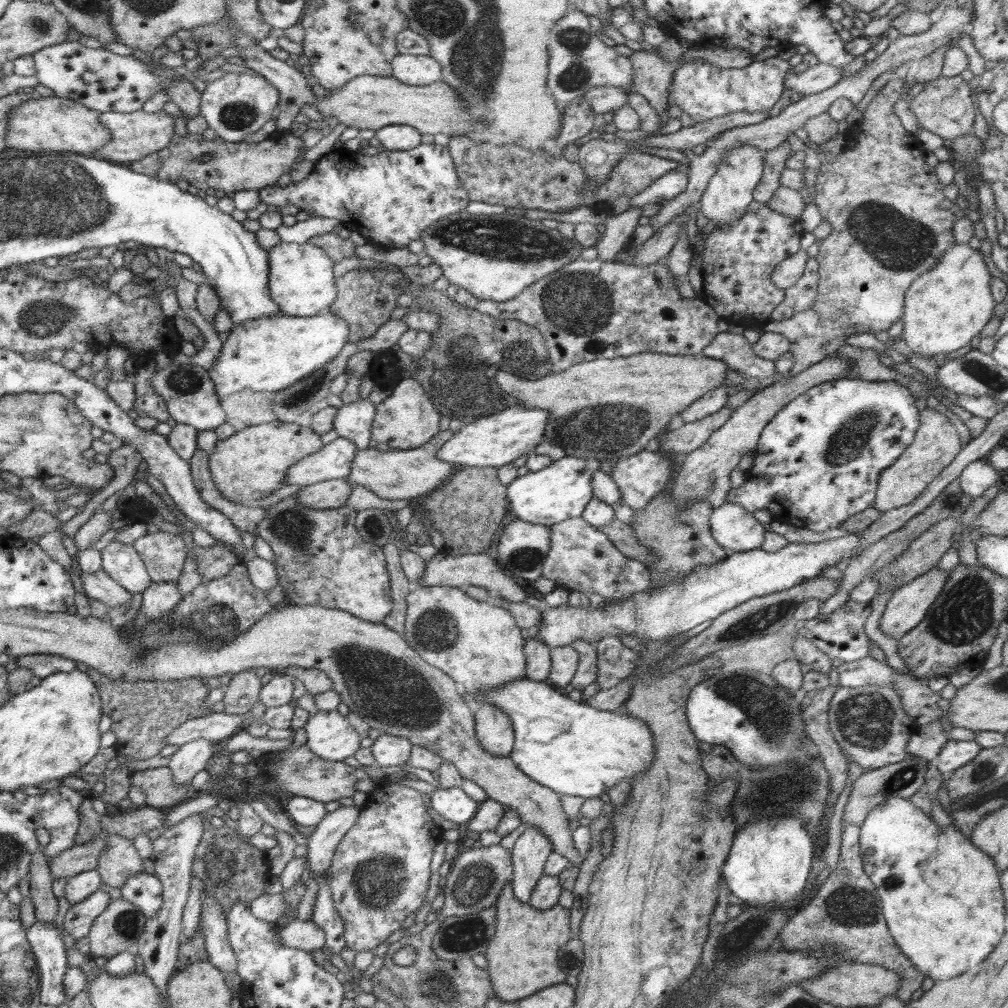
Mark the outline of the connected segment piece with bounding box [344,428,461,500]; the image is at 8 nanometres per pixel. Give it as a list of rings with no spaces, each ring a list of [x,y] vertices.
[[[455,428],[449,432],[440,432],[426,444],[410,450],[392,449],[384,452],[373,447],[358,449],[352,460],[352,472],[344,480],[351,486],[361,485],[373,491],[380,498],[392,500],[413,499],[418,496],[431,494],[441,485],[444,485],[450,474],[453,474],[461,466],[446,462],[436,457],[436,452],[442,448],[442,444],[451,436],[454,436]]]

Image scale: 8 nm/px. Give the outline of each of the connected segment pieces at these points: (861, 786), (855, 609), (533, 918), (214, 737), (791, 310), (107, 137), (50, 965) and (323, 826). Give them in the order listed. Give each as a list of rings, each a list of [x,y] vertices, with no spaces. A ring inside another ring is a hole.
[[[911,756],[907,760],[902,760],[902,762],[897,762],[896,764],[864,771],[852,784],[853,788],[845,806],[842,825],[850,822],[851,824],[862,826],[869,812],[890,797],[909,799],[924,787],[924,776],[928,772],[928,764],[930,764],[930,761],[926,761],[924,758]]]
[[[849,600],[822,620],[816,618],[805,622],[793,622],[793,624],[800,635],[812,642],[818,649],[824,651],[835,662],[860,660],[870,656],[870,641],[868,641],[868,635],[864,630],[866,619],[870,616],[872,609],[869,602]]]
[[[508,882],[498,900],[496,900],[496,930],[486,949],[488,962],[487,974],[496,990],[496,996],[504,1002],[514,1002],[526,998],[542,990],[544,986],[552,986],[558,982],[565,982],[567,974],[558,968],[560,949],[573,937],[570,928],[569,909],[556,904],[548,910],[538,910],[533,906],[520,902],[514,895],[511,882]]]
[[[207,714],[188,720],[178,726],[167,738],[167,746],[183,746],[187,742],[204,738],[213,743],[221,743],[246,729],[251,715]]]
[[[807,257],[805,272],[791,288],[784,289],[784,300],[771,312],[769,320],[788,320],[796,312],[810,309],[818,297],[819,267],[816,259]]]
[[[57,95],[38,96],[14,106],[8,112],[6,143],[10,149],[32,151],[66,151],[76,154],[92,154],[112,140],[110,129],[100,121],[100,111],[89,109],[80,102]]]
[[[38,920],[26,930],[40,977],[38,999],[48,1006],[59,1007],[70,999],[64,993],[63,980],[69,967],[62,933],[56,923],[46,924]]]
[[[342,805],[337,810],[328,812],[316,826],[314,834],[307,838],[306,857],[315,879],[330,868],[338,843],[357,822],[359,812],[360,808],[356,806]]]

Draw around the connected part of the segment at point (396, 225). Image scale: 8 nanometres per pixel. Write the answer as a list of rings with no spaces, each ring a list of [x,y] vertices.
[[[420,143],[416,148],[412,150],[387,150],[381,149],[376,155],[368,155],[360,153],[360,151],[350,151],[346,148],[340,148],[340,150],[333,150],[327,154],[321,156],[315,163],[313,171],[300,182],[294,182],[293,180],[284,187],[277,186],[277,184],[270,185],[261,188],[258,191],[260,201],[262,204],[272,207],[286,207],[288,205],[294,205],[305,212],[308,212],[312,218],[336,218],[340,221],[342,225],[349,225],[353,230],[358,231],[366,241],[372,243],[372,245],[378,245],[384,249],[396,249],[396,248],[407,248],[408,245],[415,240],[419,240],[421,235],[429,228],[429,226],[434,225],[439,222],[442,218],[447,218],[448,216],[459,214],[463,212],[468,206],[468,193],[464,190],[458,175],[456,175],[456,165],[452,161],[450,156],[450,150],[447,146],[442,146],[440,144],[432,143]]]

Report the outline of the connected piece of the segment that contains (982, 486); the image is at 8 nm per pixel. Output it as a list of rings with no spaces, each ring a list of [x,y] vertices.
[[[983,458],[967,464],[960,473],[957,482],[962,493],[976,499],[992,487],[998,478],[998,471],[994,470]]]

